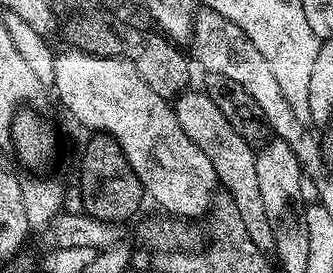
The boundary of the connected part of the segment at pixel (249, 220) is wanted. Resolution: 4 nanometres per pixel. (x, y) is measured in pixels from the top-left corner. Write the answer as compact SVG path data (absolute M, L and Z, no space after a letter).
M192 87L181 93L179 97L175 98L174 108L178 123L186 131L186 135L190 135L190 139L206 155L206 159L210 159L210 163L216 172L217 182L223 188L224 185L228 188L228 193L232 196L229 197L230 203L240 213L240 218L246 226L246 231L250 231L250 239L254 239L254 243L265 251L275 250L274 233L270 231L270 219L266 219L266 207L262 204L262 190L258 187L257 150L250 143L246 143L246 139L242 139L242 135L238 135L238 131L234 131L234 127L230 127L230 119L226 119L226 115L222 115L222 111L218 111L218 106L214 104L214 99L210 99L207 93L199 88Z

